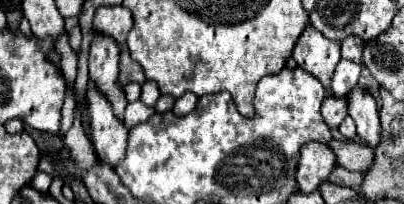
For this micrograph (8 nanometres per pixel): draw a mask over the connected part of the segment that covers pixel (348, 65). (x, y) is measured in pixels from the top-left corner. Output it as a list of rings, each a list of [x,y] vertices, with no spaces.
[[[341,60],[331,76],[331,92],[339,98],[345,98],[351,92],[351,88],[357,84],[359,72],[361,72],[359,64],[351,60]]]

